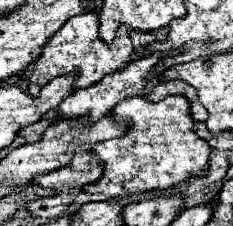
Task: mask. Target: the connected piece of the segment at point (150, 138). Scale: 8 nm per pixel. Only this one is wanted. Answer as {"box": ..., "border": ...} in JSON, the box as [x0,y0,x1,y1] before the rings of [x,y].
{"box":[83,96,211,198],"border":[[[143,96],[125,98],[115,108],[111,108],[107,116],[119,118],[119,122],[127,122],[131,130],[121,138],[93,146],[91,154],[103,162],[103,174],[99,182],[83,186],[83,192],[99,192],[109,198],[117,198],[133,192],[173,188],[189,176],[205,174],[211,148],[195,134],[189,102],[185,96],[167,96],[159,102],[149,102]]]}

